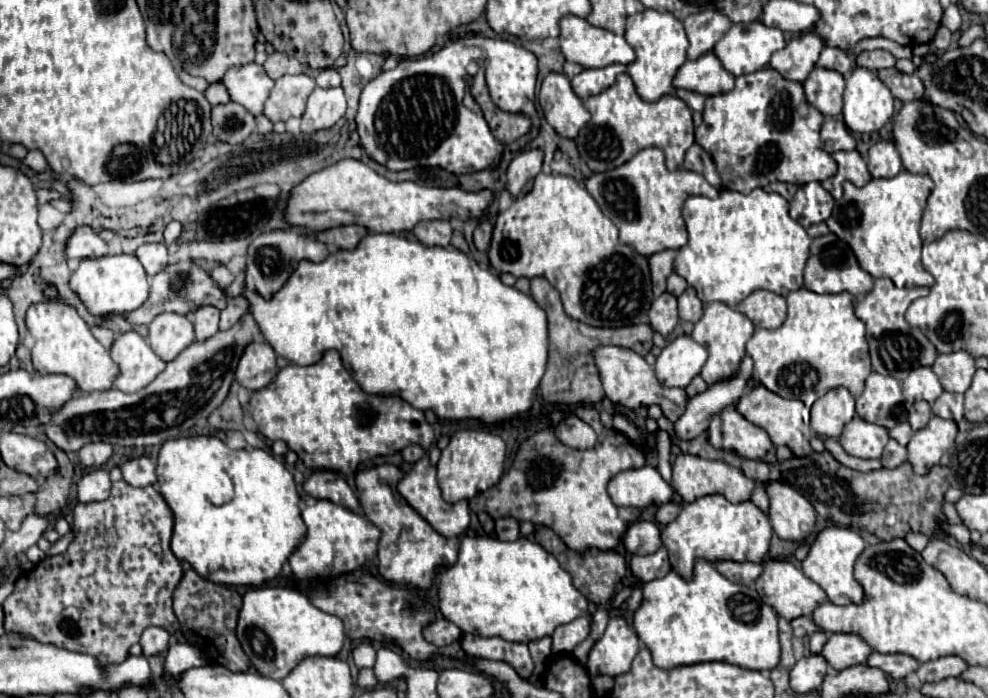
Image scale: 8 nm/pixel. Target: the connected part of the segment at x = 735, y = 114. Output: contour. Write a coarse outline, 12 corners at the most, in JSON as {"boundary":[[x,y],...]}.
{"boundary":[[774,69],[706,97],[724,189],[836,173],[824,115]]}

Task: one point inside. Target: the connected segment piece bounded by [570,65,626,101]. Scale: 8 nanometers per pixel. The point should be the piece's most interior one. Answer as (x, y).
(590, 82)

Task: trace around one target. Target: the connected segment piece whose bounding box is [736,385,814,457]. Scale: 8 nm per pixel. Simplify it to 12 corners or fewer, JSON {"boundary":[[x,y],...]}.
{"boundary":[[758,385],[736,403],[794,457],[812,453],[810,409]]}

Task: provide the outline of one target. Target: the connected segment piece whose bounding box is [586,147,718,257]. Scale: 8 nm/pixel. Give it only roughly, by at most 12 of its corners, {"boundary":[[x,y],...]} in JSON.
{"boundary":[[656,147],[586,189],[644,257],[688,241],[684,201],[716,197]]}

